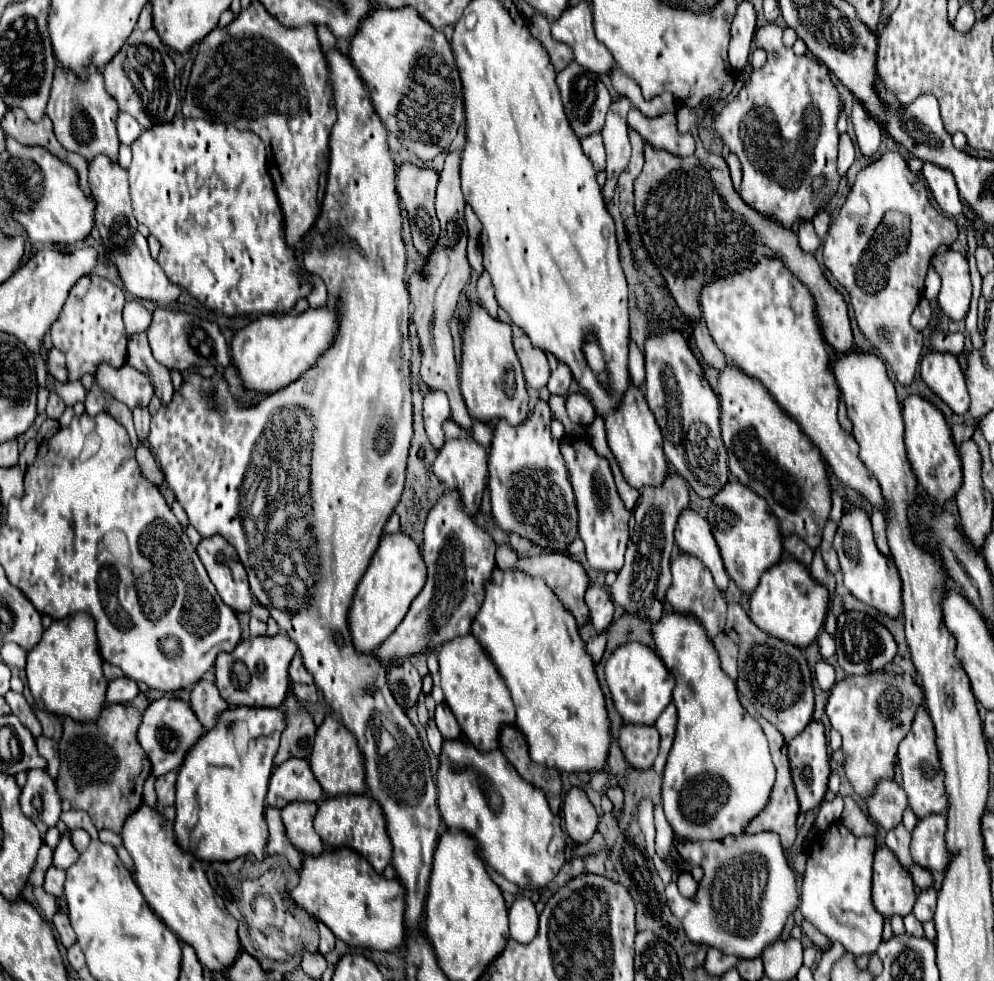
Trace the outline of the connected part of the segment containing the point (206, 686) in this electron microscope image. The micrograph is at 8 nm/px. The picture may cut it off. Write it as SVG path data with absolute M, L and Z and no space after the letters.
M200 680L194 686L190 694L190 706L194 708L198 720L202 722L204 732L208 732L214 726L214 716L228 708L224 698L218 694L218 688L208 680Z

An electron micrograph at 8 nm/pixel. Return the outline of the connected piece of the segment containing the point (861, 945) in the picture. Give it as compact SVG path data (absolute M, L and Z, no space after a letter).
M834 824L832 830L838 832L836 844L830 840L830 830L820 832L818 840L810 844L806 854L806 872L802 884L800 910L806 920L810 920L826 938L840 942L854 956L876 952L882 942L884 918L872 906L872 866L874 850L858 848L856 838L842 826Z

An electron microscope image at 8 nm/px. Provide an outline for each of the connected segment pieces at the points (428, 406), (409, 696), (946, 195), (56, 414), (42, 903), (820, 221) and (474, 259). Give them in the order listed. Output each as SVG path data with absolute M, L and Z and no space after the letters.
M430 390L424 398L424 428L436 450L440 450L444 444L444 434L440 426L448 418L450 418L450 406L446 394L440 390Z
M408 658L402 664L398 664L398 662L390 664L388 682L390 682L390 690L396 698L396 702L402 708L412 708L416 704L422 680L420 680L418 670L412 666L412 662Z
M924 164L922 176L928 182L932 196L938 202L938 206L942 208L942 212L948 214L950 218L958 218L962 214L962 202L960 202L960 194L958 194L954 176L932 164Z
M50 392L50 398L48 398L48 408L46 408L46 414L48 414L48 418L52 418L52 420L58 420L58 418L62 416L64 408L66 408L66 404L62 402L62 398L58 398L54 392Z
M34 888L34 896L36 896L36 902L38 902L44 918L46 918L48 922L52 922L54 914L56 914L56 900L54 900L50 894L46 894L44 888Z
M820 212L814 216L814 228L816 228L816 234L818 238L822 240L826 236L826 230L830 228L830 216L826 212Z
M472 238L468 240L468 262L478 274L482 274L482 270L484 270L484 266L482 266L482 250L480 250L478 242L472 240Z

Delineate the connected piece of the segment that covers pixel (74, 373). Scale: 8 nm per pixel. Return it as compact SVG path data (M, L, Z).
M96 274L78 280L72 288L58 320L50 328L54 348L66 356L68 382L78 382L84 374L94 374L98 362L112 364L114 368L126 364L128 336L122 320L124 302L124 290Z

